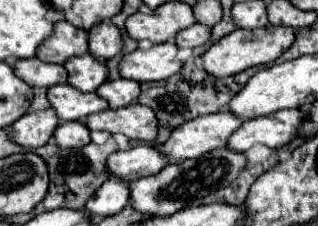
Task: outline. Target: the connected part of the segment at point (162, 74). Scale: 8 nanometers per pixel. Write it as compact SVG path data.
M159 43L147 51L135 49L133 53L123 55L119 63L119 75L123 79L143 81L161 81L179 73L181 61L177 59L175 43Z

